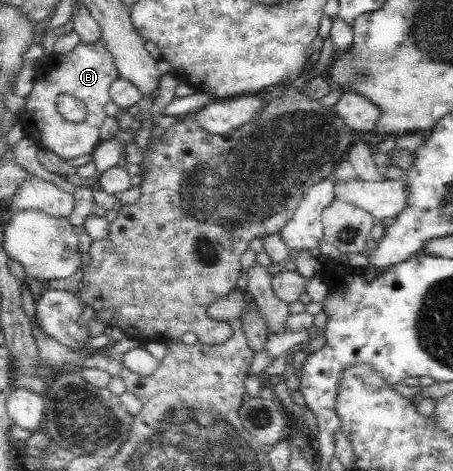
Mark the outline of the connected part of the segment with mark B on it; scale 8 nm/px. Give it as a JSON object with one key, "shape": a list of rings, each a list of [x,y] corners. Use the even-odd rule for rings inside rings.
{"shape":[[[102,40],[94,44],[80,42],[72,52],[68,54],[52,52],[46,64],[39,62],[37,65],[40,66],[40,70],[35,72],[35,85],[32,92],[25,98],[26,109],[20,118],[26,136],[34,140],[40,149],[52,150],[62,160],[67,161],[92,154],[102,142],[100,130],[104,120],[108,118],[104,108],[111,102],[109,90],[111,85],[119,79],[112,53],[108,52]],[[60,94],[68,94],[84,102],[87,111],[84,122],[75,124],[62,119],[56,109],[56,98]]]}

